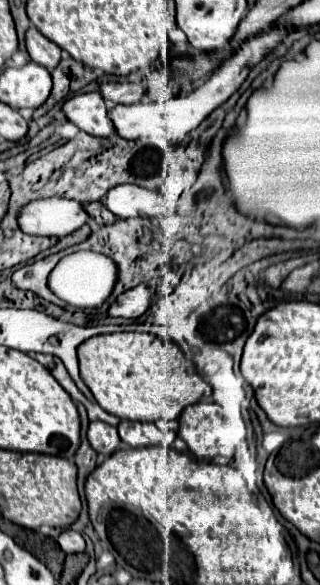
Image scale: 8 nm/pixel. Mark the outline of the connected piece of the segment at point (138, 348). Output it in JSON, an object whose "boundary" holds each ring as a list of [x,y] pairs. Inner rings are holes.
{"boundary":[[[110,333],[92,337],[90,341],[82,343],[82,347],[78,347],[78,359],[80,359],[80,375],[94,393],[100,407],[120,419],[128,421],[178,419],[184,407],[198,403],[206,391],[208,399],[212,395],[210,383],[196,373],[192,359],[174,341],[162,341],[160,337],[150,333]]]}

